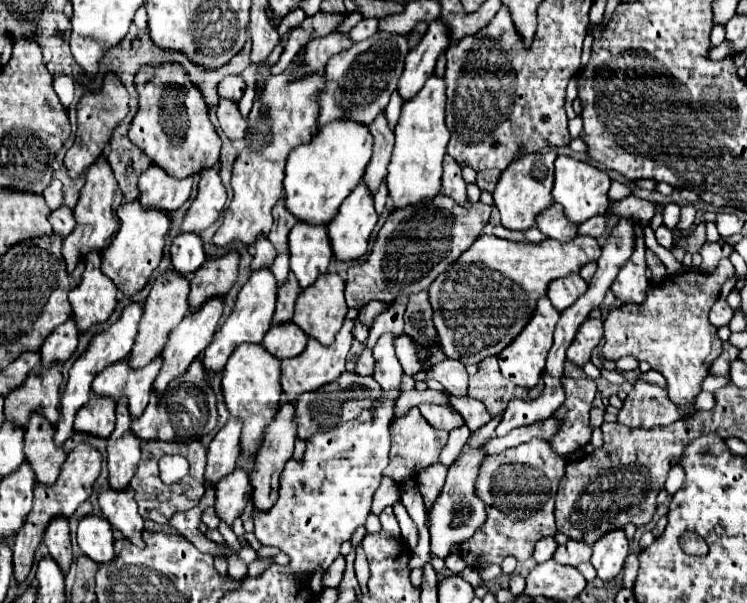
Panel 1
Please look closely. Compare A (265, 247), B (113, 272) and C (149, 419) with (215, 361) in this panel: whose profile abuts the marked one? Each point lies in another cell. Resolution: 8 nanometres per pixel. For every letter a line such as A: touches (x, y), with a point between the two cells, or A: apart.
A: touches (260, 269)
B: apart
C: touches (203, 369)

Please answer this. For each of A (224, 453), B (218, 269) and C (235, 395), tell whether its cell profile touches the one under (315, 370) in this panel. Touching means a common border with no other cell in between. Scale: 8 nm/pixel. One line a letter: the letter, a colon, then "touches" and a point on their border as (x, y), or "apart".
A: apart
B: apart
C: touches (280, 381)

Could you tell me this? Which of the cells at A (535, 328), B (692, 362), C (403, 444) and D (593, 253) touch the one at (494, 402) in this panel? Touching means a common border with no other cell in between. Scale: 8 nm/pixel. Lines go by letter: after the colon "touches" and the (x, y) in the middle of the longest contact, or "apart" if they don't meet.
A: touches (524, 387)
B: apart
C: apart
D: touches (488, 357)

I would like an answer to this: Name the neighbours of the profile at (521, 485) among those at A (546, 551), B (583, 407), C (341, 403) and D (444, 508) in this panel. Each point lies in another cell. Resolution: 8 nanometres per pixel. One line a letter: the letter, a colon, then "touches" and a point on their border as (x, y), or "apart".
A: touches (537, 541)
B: touches (555, 451)
C: apart
D: touches (480, 499)

